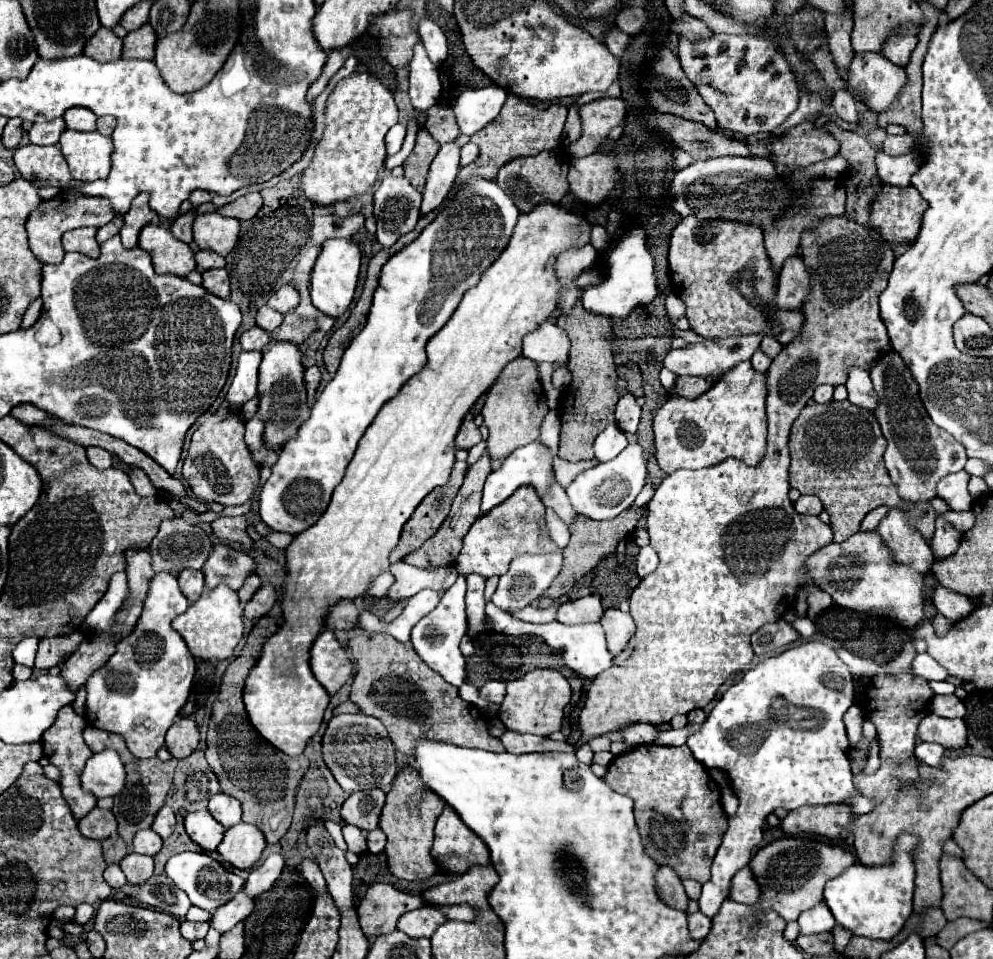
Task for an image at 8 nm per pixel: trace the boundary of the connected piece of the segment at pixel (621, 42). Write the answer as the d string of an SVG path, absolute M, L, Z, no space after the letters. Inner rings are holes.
M616 26L614 28L608 28L606 30L606 40L604 40L604 44L608 46L608 50L614 54L614 56L622 56L624 54L624 50L626 50L626 46L628 46L628 34L624 34L622 30L618 30Z

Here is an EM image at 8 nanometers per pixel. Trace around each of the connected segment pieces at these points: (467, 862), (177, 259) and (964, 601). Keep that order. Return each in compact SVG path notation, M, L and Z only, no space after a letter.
M444 808L434 830L432 858L450 880L466 874L474 864L490 864L486 844L462 822L454 808Z
M146 226L140 232L138 246L144 248L150 258L152 266L158 274L174 274L174 276L186 276L190 270L196 268L194 252L188 244L180 242L172 236L172 232L166 226Z
M938 586L934 590L932 602L938 608L938 612L942 612L952 622L966 618L968 612L974 610L974 604L970 602L968 596L964 596L960 592L954 592L954 590L948 590L944 586Z

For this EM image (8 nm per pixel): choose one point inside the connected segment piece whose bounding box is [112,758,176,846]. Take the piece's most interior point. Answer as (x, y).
(147, 783)

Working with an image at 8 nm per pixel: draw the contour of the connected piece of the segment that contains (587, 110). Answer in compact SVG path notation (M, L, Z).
M598 98L578 108L582 120L582 138L570 146L572 158L582 158L608 138L614 126L624 124L630 106L622 98Z

